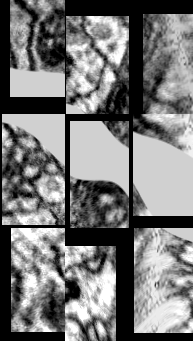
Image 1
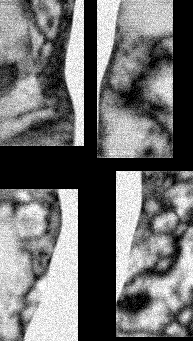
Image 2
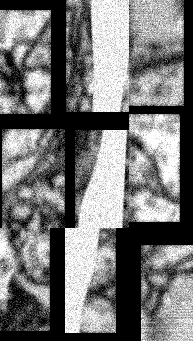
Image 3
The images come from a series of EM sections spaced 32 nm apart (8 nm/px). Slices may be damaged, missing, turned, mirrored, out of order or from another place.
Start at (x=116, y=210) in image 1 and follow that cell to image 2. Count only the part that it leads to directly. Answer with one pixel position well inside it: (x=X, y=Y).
(x=166, y=222)

